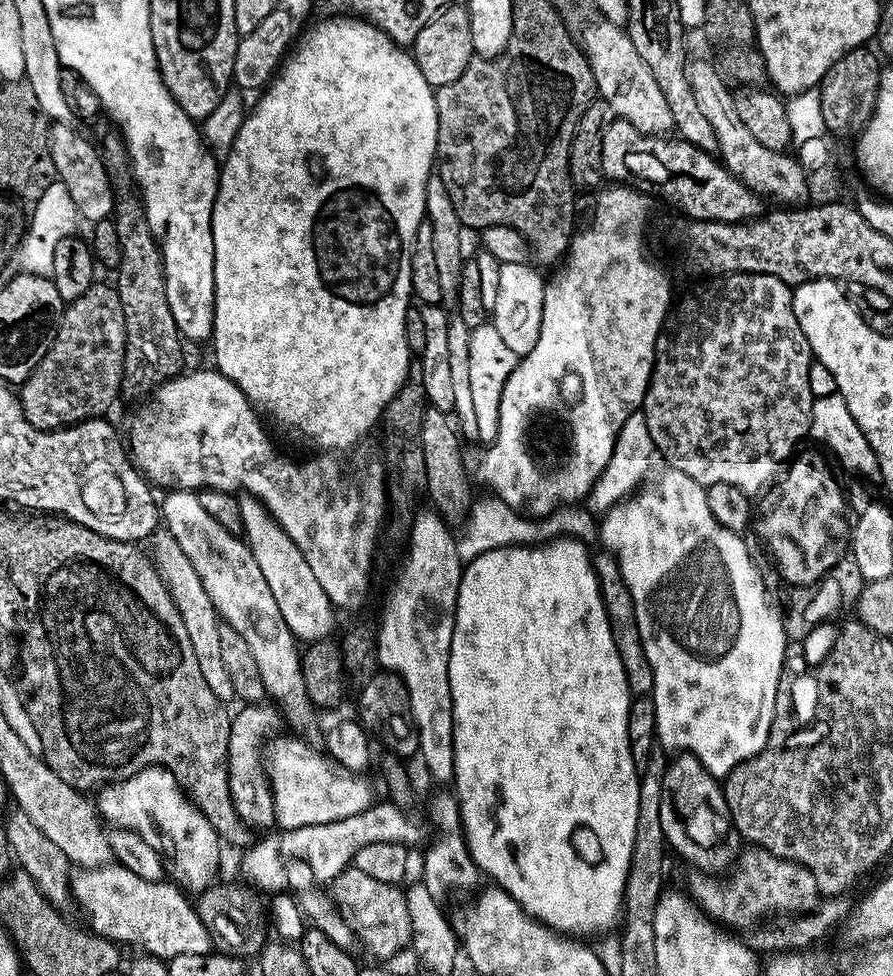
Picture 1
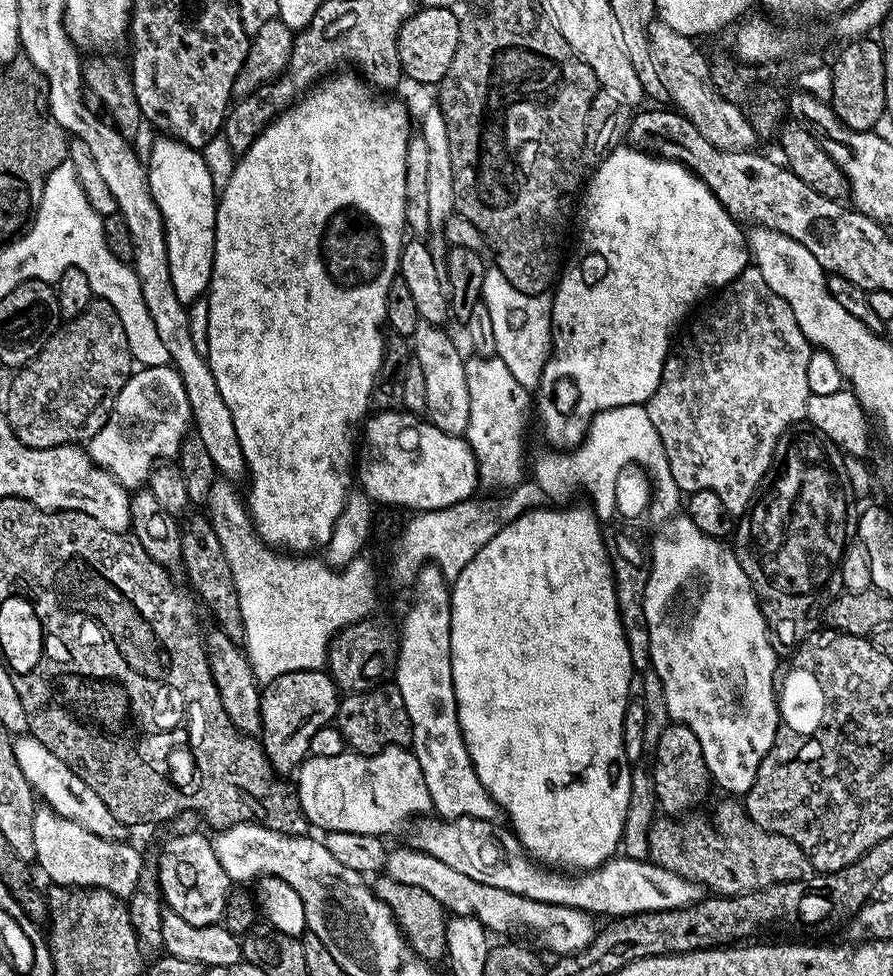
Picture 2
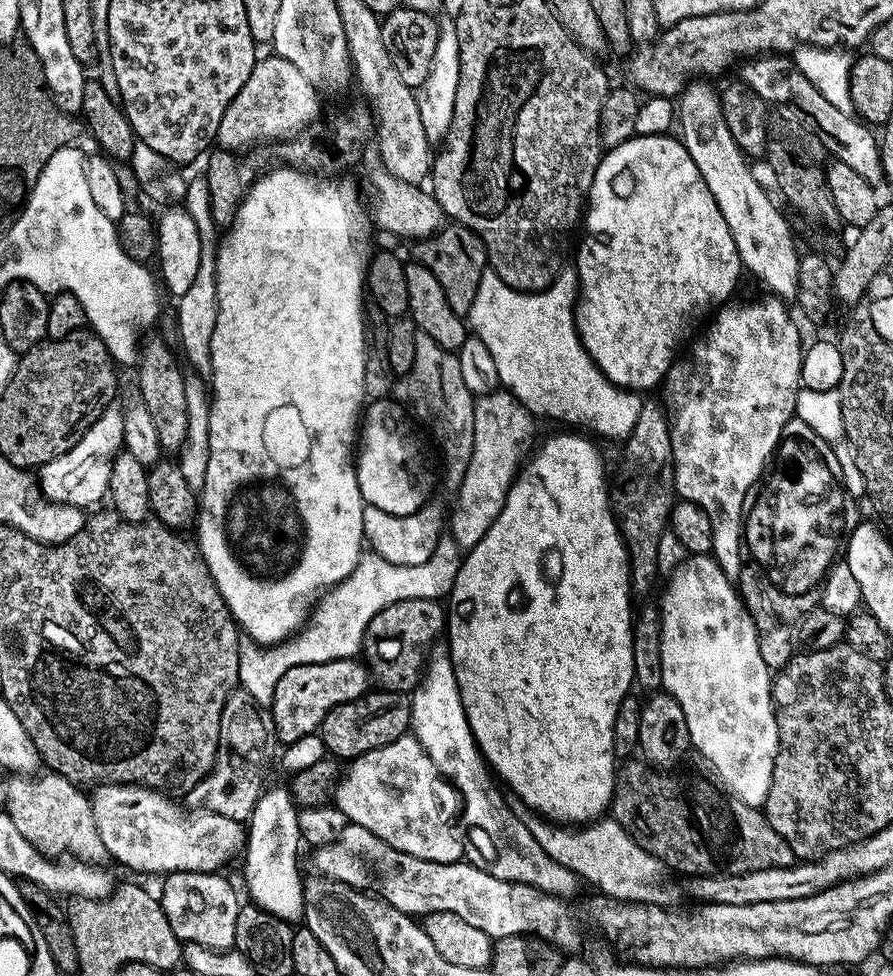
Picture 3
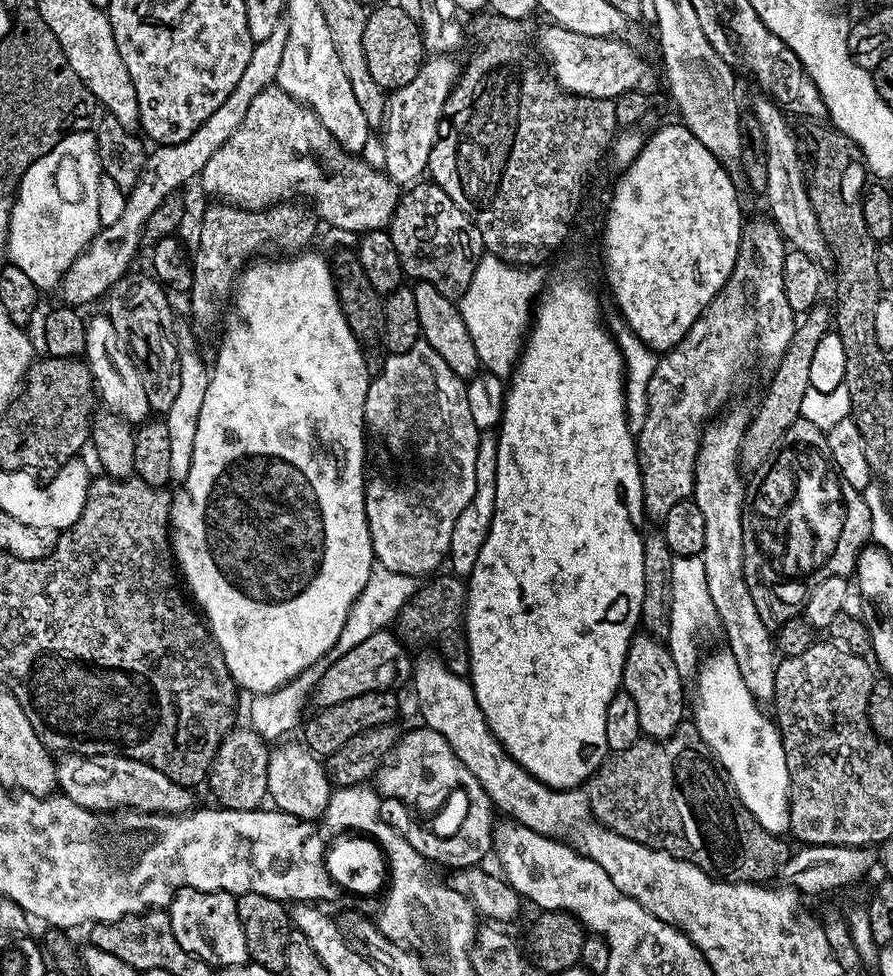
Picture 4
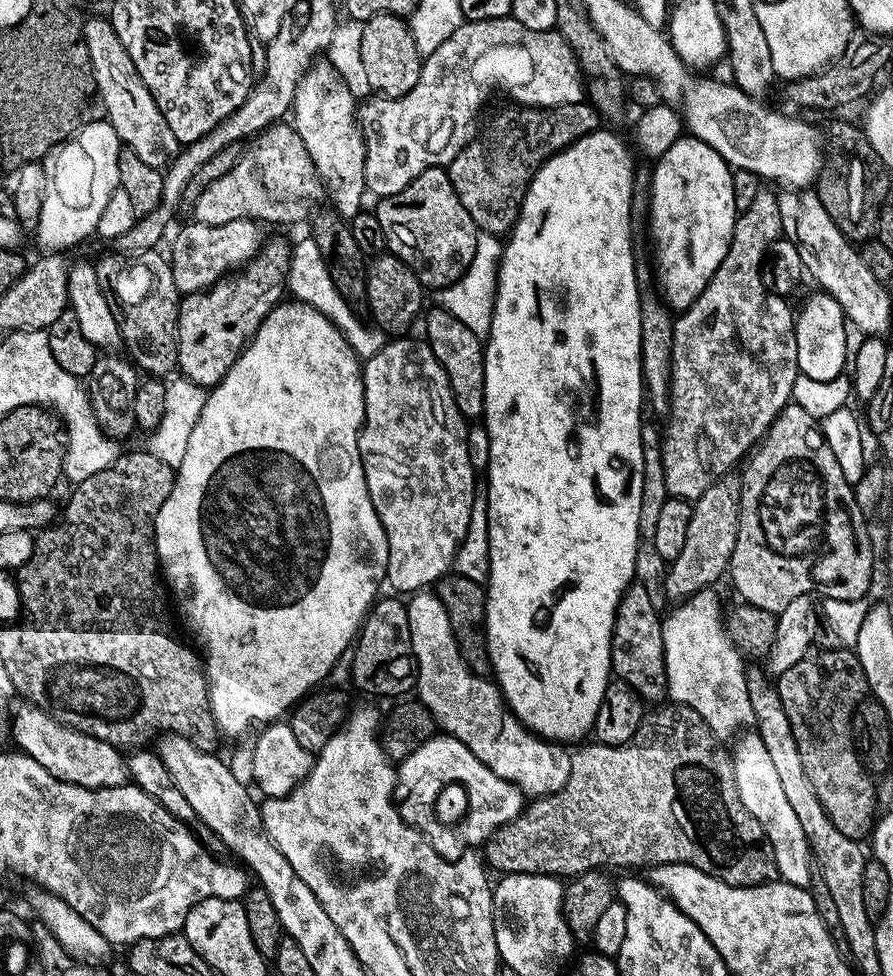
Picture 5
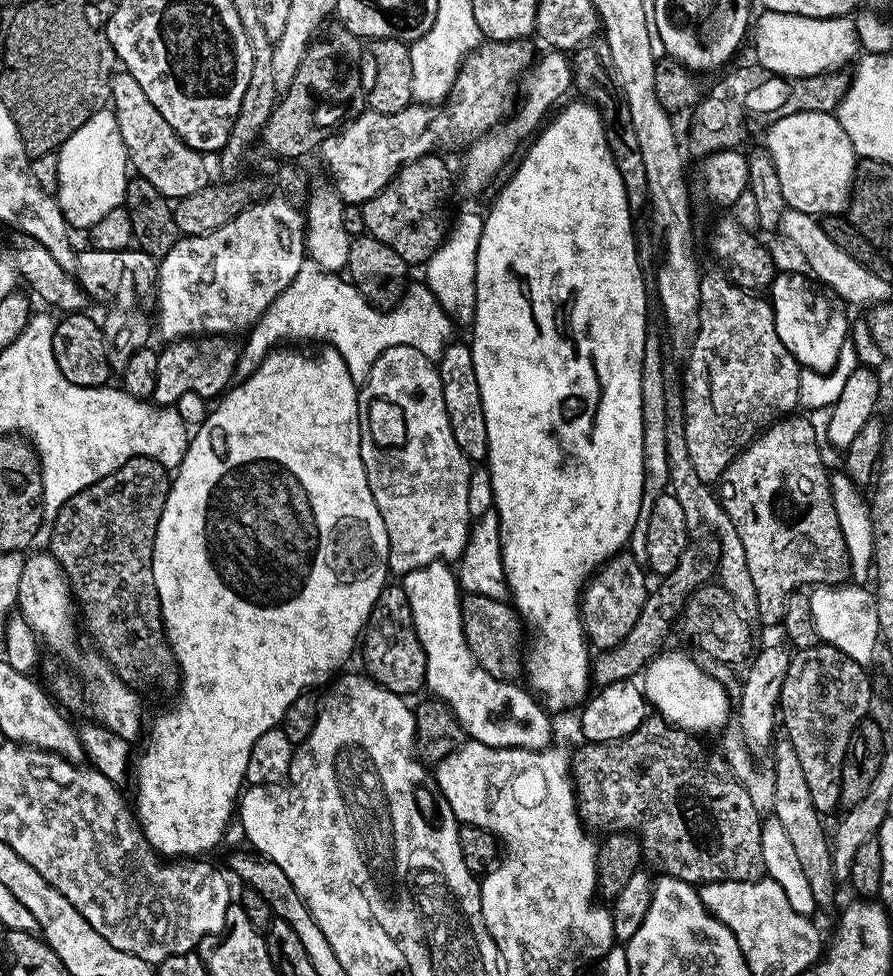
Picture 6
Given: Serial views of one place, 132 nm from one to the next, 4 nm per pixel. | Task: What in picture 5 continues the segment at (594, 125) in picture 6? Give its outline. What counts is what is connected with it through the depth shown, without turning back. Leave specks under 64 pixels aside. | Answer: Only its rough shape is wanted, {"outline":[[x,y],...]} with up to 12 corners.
{"outline":[[551,156],[484,344],[484,633],[583,741],[637,579],[634,163]]}

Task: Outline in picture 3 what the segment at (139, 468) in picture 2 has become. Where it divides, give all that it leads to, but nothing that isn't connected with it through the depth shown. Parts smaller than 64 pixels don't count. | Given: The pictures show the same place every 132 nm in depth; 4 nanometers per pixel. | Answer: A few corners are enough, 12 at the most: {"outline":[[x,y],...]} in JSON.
{"outline":[[113,402],[70,451],[40,466],[46,500],[90,508],[124,445]]}

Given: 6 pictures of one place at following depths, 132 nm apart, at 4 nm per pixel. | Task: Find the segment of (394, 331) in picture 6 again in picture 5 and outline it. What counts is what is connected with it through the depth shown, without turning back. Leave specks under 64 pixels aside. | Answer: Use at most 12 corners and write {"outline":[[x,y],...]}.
{"outline":[[311,238],[292,244],[287,291],[321,312],[361,361],[386,343],[359,320]]}

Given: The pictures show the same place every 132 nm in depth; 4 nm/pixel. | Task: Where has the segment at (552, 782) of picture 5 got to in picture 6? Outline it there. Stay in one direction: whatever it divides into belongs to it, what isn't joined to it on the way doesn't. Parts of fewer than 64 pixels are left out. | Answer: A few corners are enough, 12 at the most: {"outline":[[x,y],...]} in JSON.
{"outline":[[445,561],[402,578],[424,683],[469,740],[531,752],[552,720],[527,687],[486,674]]}

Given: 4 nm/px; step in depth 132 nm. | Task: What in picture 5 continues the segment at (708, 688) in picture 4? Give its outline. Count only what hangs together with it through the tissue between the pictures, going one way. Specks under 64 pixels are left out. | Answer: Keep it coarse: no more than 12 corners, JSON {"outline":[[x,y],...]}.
{"outline":[[755,730],[730,755],[742,806],[758,818],[780,880],[810,889],[814,870],[769,752]]}

